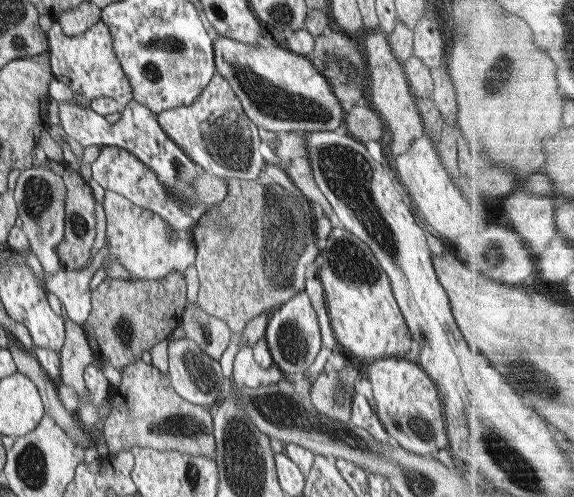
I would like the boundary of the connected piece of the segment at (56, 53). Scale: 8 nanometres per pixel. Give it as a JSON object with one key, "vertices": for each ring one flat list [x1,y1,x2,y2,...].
{"vertices":[[53,19,53,25,46,36,53,75,55,79,71,87,75,97,81,95,89,101,111,98,118,105,124,106,133,100,131,84,117,59,112,46,112,35,106,23,99,21,87,31,69,37,62,32,57,19]]}

